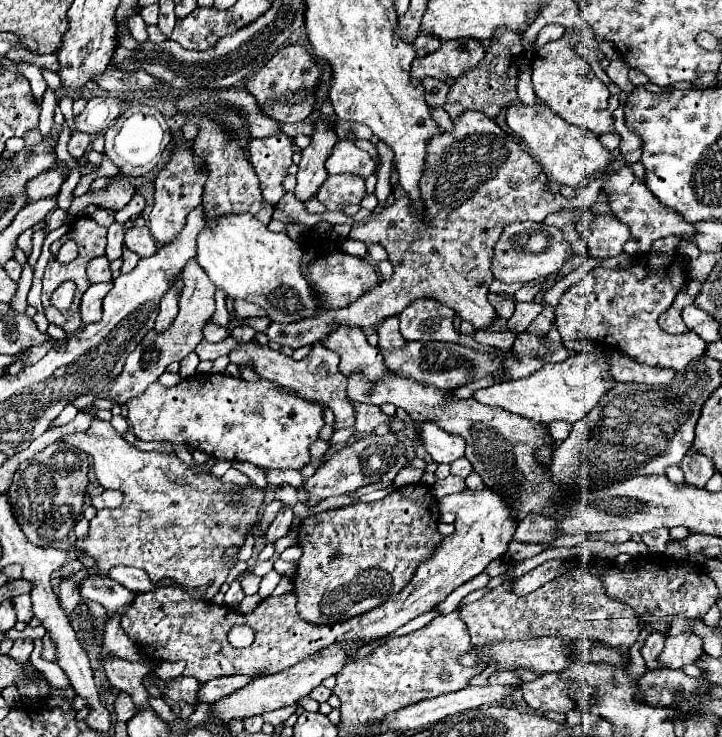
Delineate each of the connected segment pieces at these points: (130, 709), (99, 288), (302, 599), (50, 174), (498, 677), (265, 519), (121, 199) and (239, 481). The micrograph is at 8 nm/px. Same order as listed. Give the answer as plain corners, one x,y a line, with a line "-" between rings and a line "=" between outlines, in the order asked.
117,693
113,707
115,707
117,721
129,721
137,711
137,707
133,705
133,701
131,701
131,697
127,693
=
99,283
99,285
91,285
83,297
81,297
81,321
83,325
89,323
99,323
101,315
103,315
103,297
109,293
111,283
=
423,483
395,489
381,501
355,503
307,517
299,525
297,543
301,545
303,555
297,563
297,573
293,579
295,595
299,597
299,617
309,623
343,623
343,619
363,615
363,611
371,611
383,605
387,599
399,595
399,591
403,591
403,587
415,577
419,563
431,559
443,541
443,535
437,531
437,521
439,503
=
57,169
45,171
39,177
31,179
31,183
27,183
27,203
35,203
35,199
55,197
63,181
65,181
65,175
=
495,671
489,675
489,685
509,685
509,683
519,683
519,677
513,675
511,671
=
271,501
271,503
265,507
263,517
261,517
261,521
259,521
259,537
265,535
267,525
273,523
273,519
275,519
275,515
277,515
277,511
279,511
281,507
283,507
283,503
279,503
279,501
=
113,181
101,191
85,193
81,197
75,197
68,211
82,211
89,205
97,208
121,210
135,195
135,187
127,181
=
233,467
223,475
223,483
235,483
235,485
245,485
245,487
249,487
249,485
251,485
249,477
247,477
247,475
243,475
241,471
233,469

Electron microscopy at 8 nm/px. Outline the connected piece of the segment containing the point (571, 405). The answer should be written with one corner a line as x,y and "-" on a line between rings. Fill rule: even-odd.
575,353
561,363
547,363
535,375
517,381
505,381
499,385
491,385
487,389
475,391
475,399
479,403
501,407
509,413
527,417
539,423
551,423
555,419
563,419
567,423
579,421
593,407
599,405
599,399
615,387
615,379
609,373
609,361
601,353

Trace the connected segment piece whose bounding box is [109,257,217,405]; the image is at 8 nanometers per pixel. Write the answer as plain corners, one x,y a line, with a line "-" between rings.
193,257
185,269
183,269
183,295
181,295
181,309
177,319
173,321
173,325
165,331
165,333
147,333
139,347
127,357
123,373
115,379
109,397
119,403
125,405
129,399
141,395
151,383
157,381
157,377
165,371
165,367
173,361
181,361
185,355
189,355
199,343
201,343
201,329
203,325
211,319
213,311
215,311
215,285
211,283
211,279
207,279
207,273
203,271
203,267
199,267
197,259

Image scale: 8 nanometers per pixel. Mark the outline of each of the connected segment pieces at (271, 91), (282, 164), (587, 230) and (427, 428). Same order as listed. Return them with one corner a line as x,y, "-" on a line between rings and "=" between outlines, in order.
289,45
273,55
267,65
247,83
249,93
257,99
259,107
277,121
303,121
313,111
313,93
319,81
319,67
313,55
301,45
=
285,133
267,139
253,139
249,143
249,161
255,167
255,173
261,181
263,199
269,205
277,205
285,195
283,179
287,177
291,157
291,139
=
599,215
593,223
577,223
591,257
615,257
623,253
623,245
631,237
629,227
619,223
615,215
=
417,421
417,437
435,463
453,463
465,453
465,439
443,431
435,421

